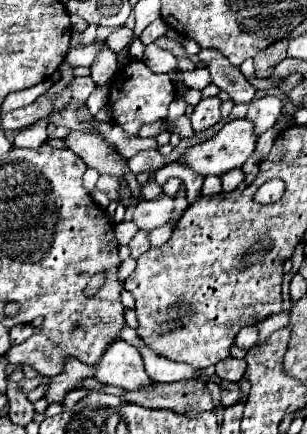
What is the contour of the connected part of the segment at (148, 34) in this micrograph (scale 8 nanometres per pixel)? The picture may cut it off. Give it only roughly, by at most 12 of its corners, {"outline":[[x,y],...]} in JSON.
{"outline":[[159,20],[143,30],[141,42],[147,46],[167,32],[167,24]]}

